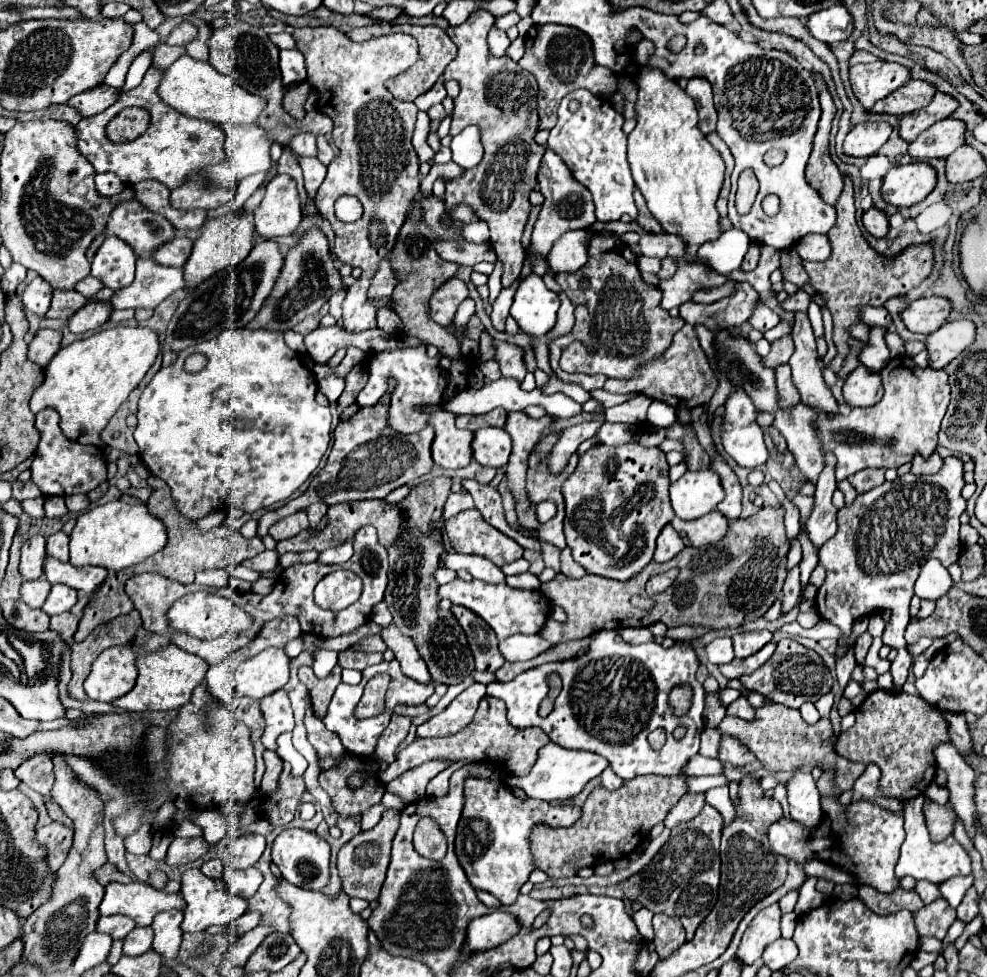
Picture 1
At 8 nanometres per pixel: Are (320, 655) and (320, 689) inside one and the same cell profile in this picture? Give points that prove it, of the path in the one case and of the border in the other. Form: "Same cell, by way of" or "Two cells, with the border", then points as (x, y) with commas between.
Two cells, with the border (312, 667), (315, 674), (319, 678), (325, 679), (326, 677), (329, 677), (329, 674), (331, 674), (333, 668), (335, 668), (335, 666), (338, 665)

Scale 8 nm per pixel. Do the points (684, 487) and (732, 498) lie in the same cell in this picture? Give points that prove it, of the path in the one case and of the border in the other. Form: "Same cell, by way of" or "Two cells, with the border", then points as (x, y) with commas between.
Two cells, with the border (710, 469), (713, 469), (718, 474), (718, 479), (720, 479), (725, 493), (725, 497), (722, 497), (722, 502), (719, 502), (717, 509)

